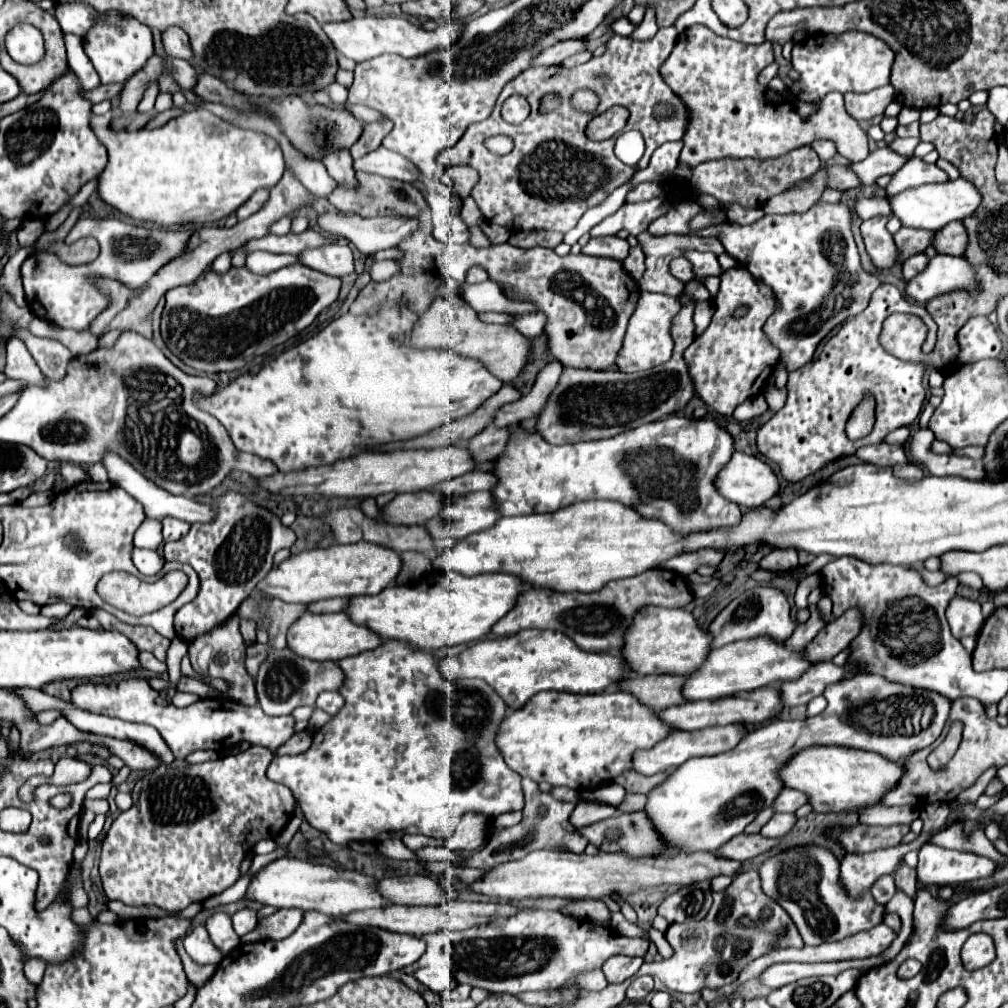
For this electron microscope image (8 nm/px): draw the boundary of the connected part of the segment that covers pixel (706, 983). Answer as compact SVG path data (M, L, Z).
M739 871L725 891L713 893L713 907L703 921L671 923L665 939L673 947L669 959L644 962L640 975L661 979L663 985L679 993L697 993L701 989L719 989L737 979L745 963L761 957L773 947L803 947L795 923L785 911L765 897L757 879L757 871Z

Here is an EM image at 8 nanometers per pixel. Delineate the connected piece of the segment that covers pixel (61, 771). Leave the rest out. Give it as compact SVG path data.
M61 759L55 765L55 773L49 777L47 783L71 785L77 781L85 781L87 777L89 777L89 763L79 759Z

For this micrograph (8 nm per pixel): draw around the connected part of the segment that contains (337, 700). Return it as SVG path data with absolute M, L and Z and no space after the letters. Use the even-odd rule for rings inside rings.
M325 691L317 697L317 707L323 709L325 713L329 713L329 715L335 715L343 707L341 695L337 691Z

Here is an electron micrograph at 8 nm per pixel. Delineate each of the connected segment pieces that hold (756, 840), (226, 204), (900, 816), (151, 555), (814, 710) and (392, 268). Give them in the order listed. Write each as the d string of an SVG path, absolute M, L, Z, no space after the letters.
M737 835L729 839L725 845L721 845L715 855L721 859L733 859L733 861L745 861L755 855L761 855L777 845L777 839L765 839L763 835Z
M189 111L177 119L171 119L167 125L157 129L139 129L139 131L109 131L107 123L111 121L111 113L105 115L91 115L91 127L97 139L105 145L109 153L109 163L97 179L97 195L103 203L111 205L113 209L121 211L123 215L155 223L159 227L173 227L181 223L211 223L219 221L233 211L239 209L259 187L273 187L279 183L285 163L281 147L275 139L249 131L239 129L209 111Z
M871 807L871 811L863 811L859 815L861 823L867 825L895 825L895 823L905 823L909 825L911 821L915 821L915 817L919 817L919 811L915 813L915 809L911 807Z
M133 549L133 563L143 575L157 575L165 565L165 557L151 549Z
M819 695L819 697L813 697L809 703L807 703L807 717L815 717L815 715L819 715L823 709L827 707L827 699L823 697L823 695Z
M377 261L371 265L371 279L373 281L385 281L393 273L397 273L397 263L395 261Z

